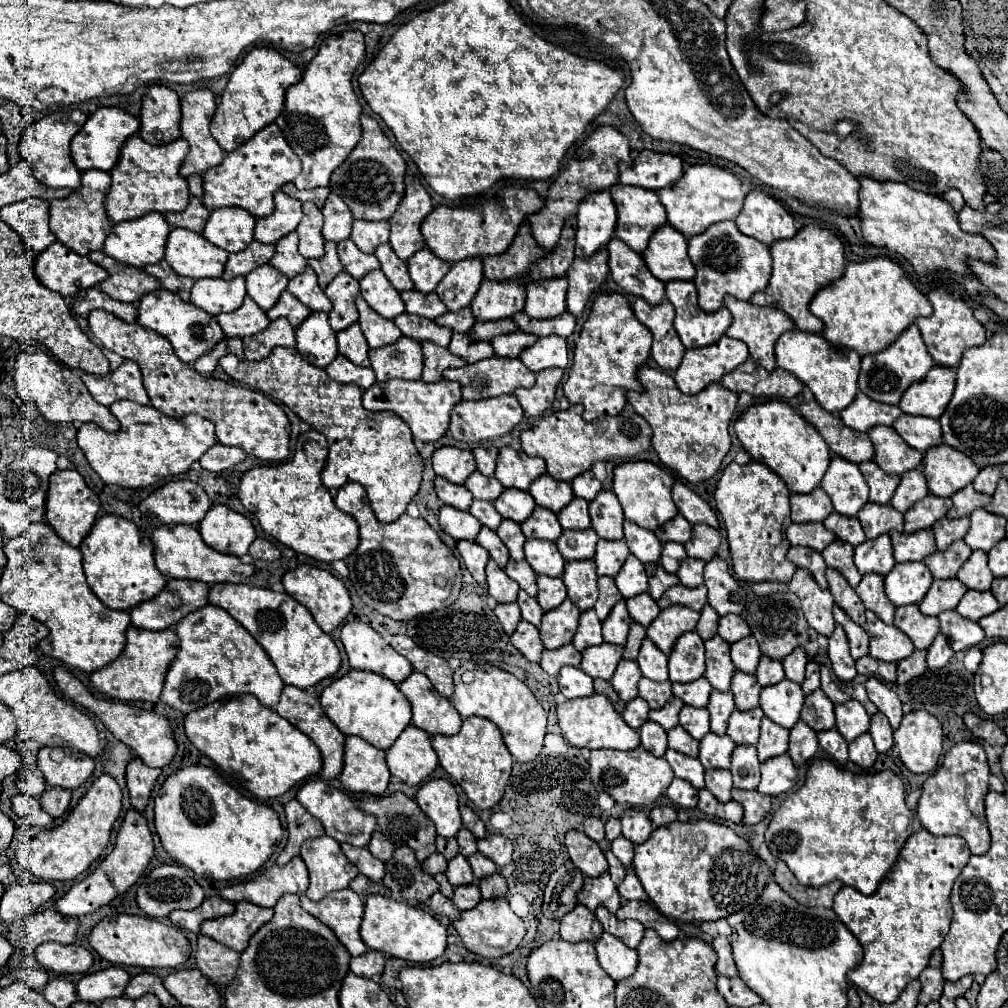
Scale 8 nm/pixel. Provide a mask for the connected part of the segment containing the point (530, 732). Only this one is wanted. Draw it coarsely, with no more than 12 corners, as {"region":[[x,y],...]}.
{"region":[[491,664],[455,670],[461,718],[481,716],[517,762],[543,748],[547,714]]}

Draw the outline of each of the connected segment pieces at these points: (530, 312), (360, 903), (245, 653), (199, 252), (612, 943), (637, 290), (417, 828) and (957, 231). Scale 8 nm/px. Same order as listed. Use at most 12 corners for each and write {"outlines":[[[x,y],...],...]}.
{"outlines":[[[567,280],[529,282],[523,312],[535,320],[565,312]],[[351,888],[301,906],[335,932],[351,956],[367,946],[359,936],[363,896]],[[219,606],[177,624],[163,704],[187,714],[241,692],[269,708],[285,684]],[[185,228],[171,230],[165,260],[179,276],[219,278],[225,250]],[[613,934],[595,942],[601,968],[615,982],[633,976],[637,952]],[[611,238],[613,280],[649,304],[661,304],[665,284],[619,238]],[[403,792],[365,796],[359,808],[419,862],[435,852],[435,826]],[[859,178],[869,244],[919,276],[973,276],[995,248],[939,196]]]}

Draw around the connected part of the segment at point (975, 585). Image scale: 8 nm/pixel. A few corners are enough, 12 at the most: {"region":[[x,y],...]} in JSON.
{"region":[[973,552],[957,572],[971,590],[989,590],[985,552]]}

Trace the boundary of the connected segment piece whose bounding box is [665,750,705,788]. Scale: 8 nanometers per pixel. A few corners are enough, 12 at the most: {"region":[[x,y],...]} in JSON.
{"region":[[667,750],[665,760],[677,778],[703,788],[703,766],[697,758]]}

